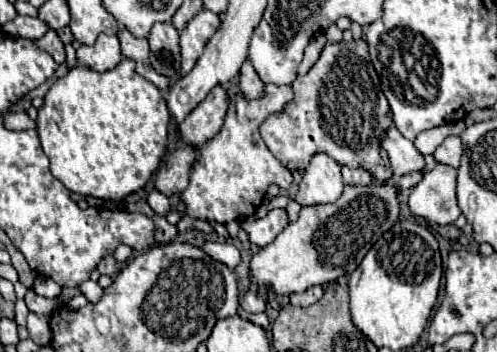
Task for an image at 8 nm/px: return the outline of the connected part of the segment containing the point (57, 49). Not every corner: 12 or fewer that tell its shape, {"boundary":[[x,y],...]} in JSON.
{"boundary":[[53,29],[37,41],[59,65],[65,63],[65,45]]}

